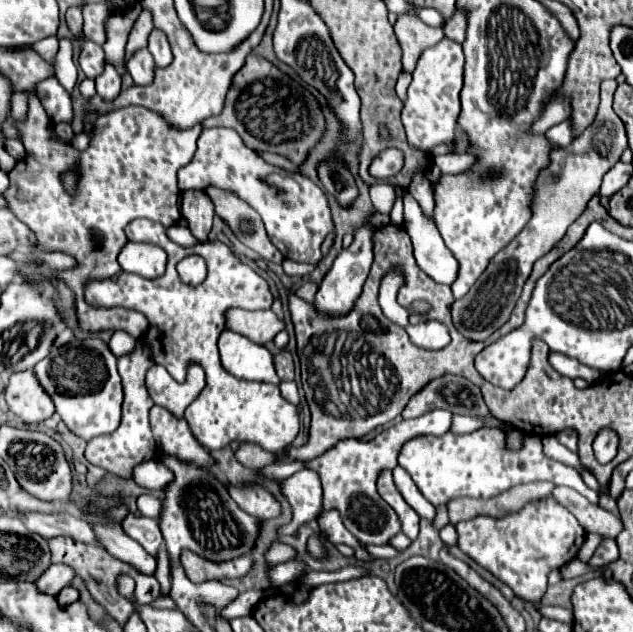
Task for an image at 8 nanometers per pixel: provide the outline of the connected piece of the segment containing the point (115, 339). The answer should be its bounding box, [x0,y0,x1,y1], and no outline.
[109,330,135,356]

